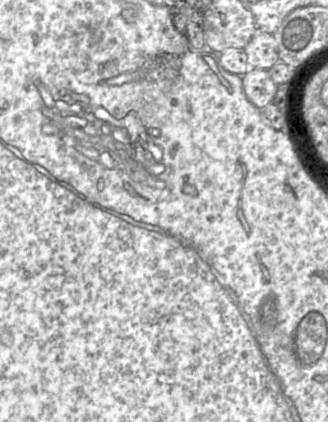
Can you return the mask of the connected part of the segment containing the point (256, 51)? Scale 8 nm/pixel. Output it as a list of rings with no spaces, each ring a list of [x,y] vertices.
[[[260,28],[256,29],[243,51],[251,69],[269,70],[280,61],[273,34]]]

